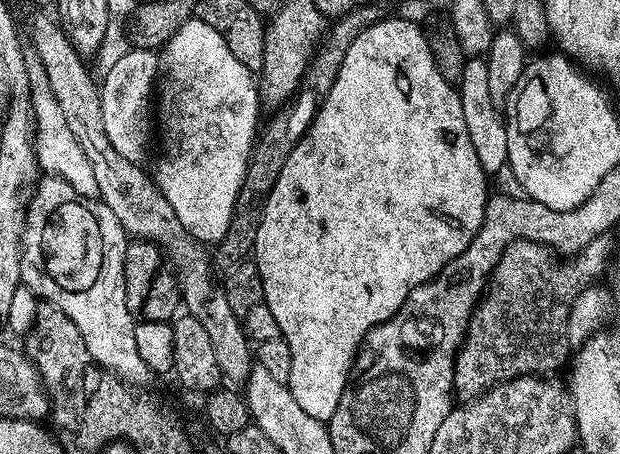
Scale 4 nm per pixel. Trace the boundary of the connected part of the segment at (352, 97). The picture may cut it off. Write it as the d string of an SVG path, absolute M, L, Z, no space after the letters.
M390 18L378 20L376 24L365 29L349 46L331 89L322 97L315 120L306 134L299 139L299 145L293 150L293 154L289 154L289 162L285 162L281 178L277 178L273 194L269 194L265 214L257 230L253 253L263 283L263 303L269 306L269 310L273 310L279 334L293 354L293 374L289 374L289 387L293 398L297 398L297 403L301 410L305 410L305 414L324 422L330 421L347 385L347 378L351 375L351 366L355 362L355 353L359 351L359 343L363 341L368 330L397 314L397 310L403 305L405 298L409 298L414 288L433 279L449 261L457 258L457 254L461 254L469 246L487 209L487 181L489 176L481 168L469 138L468 127L465 126L459 93L452 84L445 82L445 78L441 78L437 62L429 50L426 31L420 25L418 28L411 20Z

